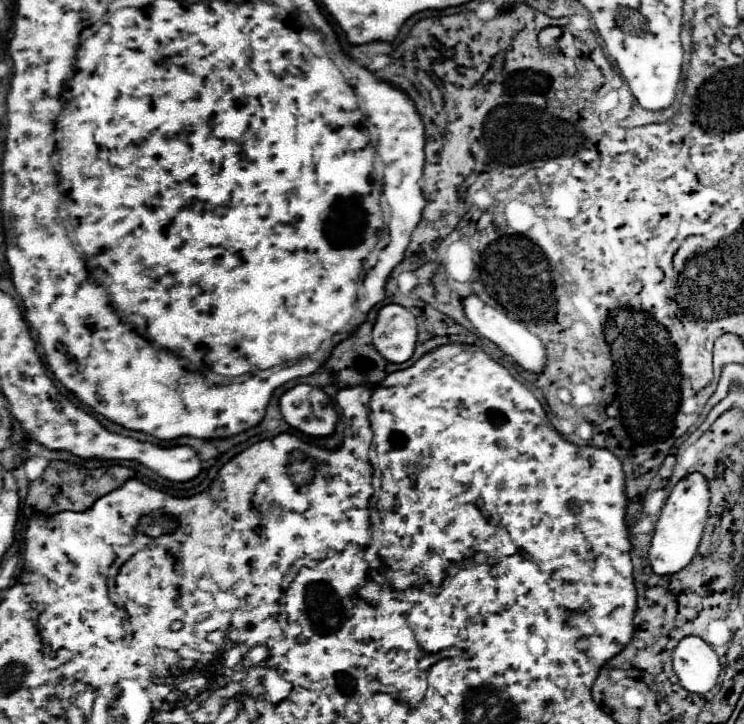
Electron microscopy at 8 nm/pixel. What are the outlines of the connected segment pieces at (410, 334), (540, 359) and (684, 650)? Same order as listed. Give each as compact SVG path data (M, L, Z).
M385 305L373 327L373 345L389 363L405 363L417 345L417 321L401 305Z
M471 295L463 301L463 307L465 307L465 315L467 319L473 323L473 327L477 329L479 335L487 337L489 341L493 341L505 355L511 355L525 371L533 371L533 373L539 373L543 371L545 363L547 363L547 357L545 357L545 345L541 343L541 339L533 333L529 333L523 325L519 325L517 321L509 319L505 313L489 307L487 303L483 303L479 297Z
M689 635L677 643L671 655L673 671L687 691L707 693L713 689L721 671L721 663L711 645L697 635Z

